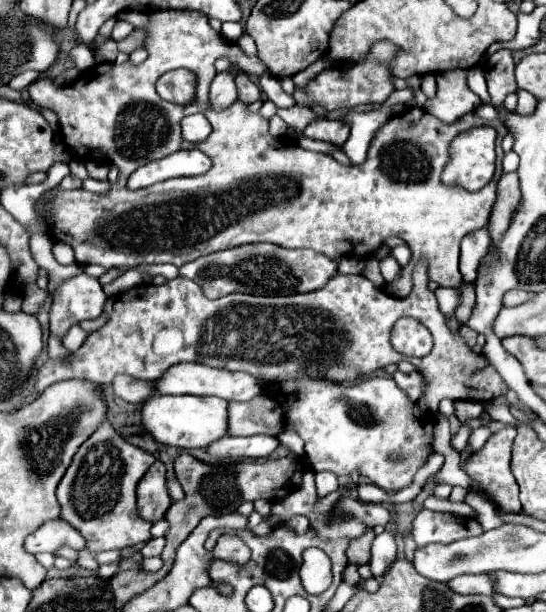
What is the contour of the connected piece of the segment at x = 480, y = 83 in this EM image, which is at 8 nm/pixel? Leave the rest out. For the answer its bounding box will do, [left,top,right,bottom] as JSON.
[467,66,490,104]

